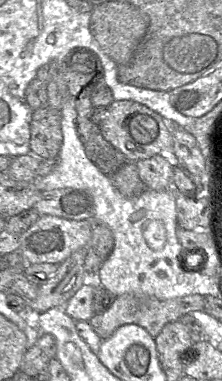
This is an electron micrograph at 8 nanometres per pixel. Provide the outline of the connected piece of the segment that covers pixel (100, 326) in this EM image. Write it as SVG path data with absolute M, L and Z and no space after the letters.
M123 294L115 297L113 304L106 312L95 314L89 320L89 324L102 340L109 338L119 327L128 324L139 325L153 338L156 338L167 323L178 321L182 316L194 311L204 311L203 295L191 294L168 300L159 300L154 297Z

